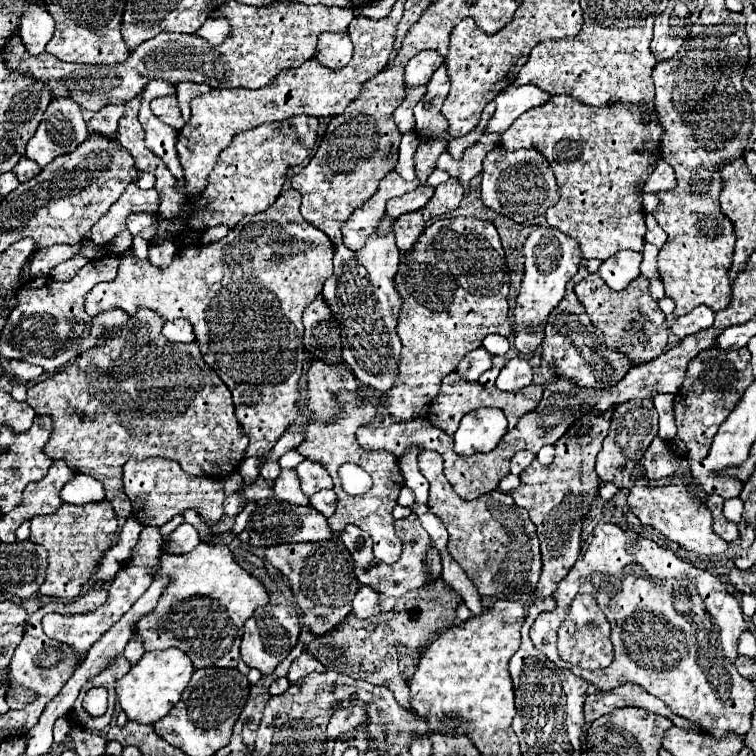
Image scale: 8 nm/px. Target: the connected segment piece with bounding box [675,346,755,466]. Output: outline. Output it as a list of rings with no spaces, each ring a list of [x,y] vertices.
[[[707,348],[699,352],[687,366],[685,382],[675,394],[675,424],[677,424],[677,438],[687,446],[687,462],[689,466],[701,462],[711,448],[713,436],[723,420],[733,412],[745,388],[753,384],[751,372],[751,358],[747,348],[739,350],[721,350],[721,348]]]

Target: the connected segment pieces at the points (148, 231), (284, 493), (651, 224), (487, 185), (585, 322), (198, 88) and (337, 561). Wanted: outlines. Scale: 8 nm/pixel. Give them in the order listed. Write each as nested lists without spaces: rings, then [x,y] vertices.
[[[137,212],[137,214],[131,214],[131,216],[127,218],[125,226],[127,226],[127,230],[129,230],[133,236],[141,236],[141,238],[149,240],[149,238],[153,238],[153,230],[155,230],[153,222],[155,222],[155,214]]]
[[[281,470],[279,478],[275,480],[273,492],[275,492],[277,500],[285,500],[289,504],[301,504],[301,506],[309,504],[309,498],[303,494],[303,490],[299,486],[295,470]]]
[[[647,214],[645,216],[647,220],[647,234],[645,234],[645,240],[655,244],[657,248],[663,248],[663,244],[667,242],[667,234],[661,230],[661,226],[657,224],[657,220],[653,218],[653,214]]]
[[[499,144],[483,158],[481,196],[485,206],[489,206],[491,210],[515,222],[527,222],[535,216],[545,214],[549,206],[557,204],[559,186],[553,176],[553,170],[547,164],[547,158],[539,150],[529,148],[529,150],[509,152]]]
[[[583,260],[579,266],[579,272],[573,276],[573,280],[567,284],[563,300],[553,308],[553,312],[547,318],[545,336],[541,342],[541,358],[547,366],[547,370],[553,376],[561,376],[575,386],[581,388],[607,388],[617,384],[627,370],[631,368],[631,362],[619,354],[617,350],[607,350],[603,342],[595,342],[599,336],[599,330],[593,328],[587,312],[583,310],[583,304],[577,300],[573,288],[575,284],[585,278],[591,272],[597,272],[601,266],[601,260]]]
[[[181,82],[177,84],[177,98],[179,98],[179,106],[181,106],[181,112],[183,112],[183,118],[189,120],[191,118],[191,112],[189,112],[189,104],[193,98],[209,92],[211,88],[207,84],[195,84],[195,82]]]
[[[339,538],[317,544],[301,542],[269,546],[265,548],[265,558],[271,566],[275,566],[289,578],[289,588],[295,596],[297,606],[301,608],[303,622],[315,636],[327,634],[331,628],[335,628],[351,612],[351,606],[357,618],[371,618],[377,614],[377,610],[381,610],[379,594],[371,586],[359,584],[355,576],[353,556]]]

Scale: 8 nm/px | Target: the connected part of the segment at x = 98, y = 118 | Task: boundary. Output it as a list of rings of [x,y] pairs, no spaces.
[[[105,106],[99,112],[93,114],[93,118],[89,120],[89,130],[91,132],[99,132],[99,134],[111,134],[111,138],[117,134],[117,122],[123,116],[123,106]]]

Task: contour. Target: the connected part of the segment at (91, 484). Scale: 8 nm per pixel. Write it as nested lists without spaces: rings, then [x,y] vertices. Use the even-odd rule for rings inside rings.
[[[75,474],[75,478],[63,486],[61,500],[67,502],[67,504],[83,506],[87,502],[101,502],[101,500],[105,500],[105,492],[103,492],[101,482],[97,482],[93,476]]]

